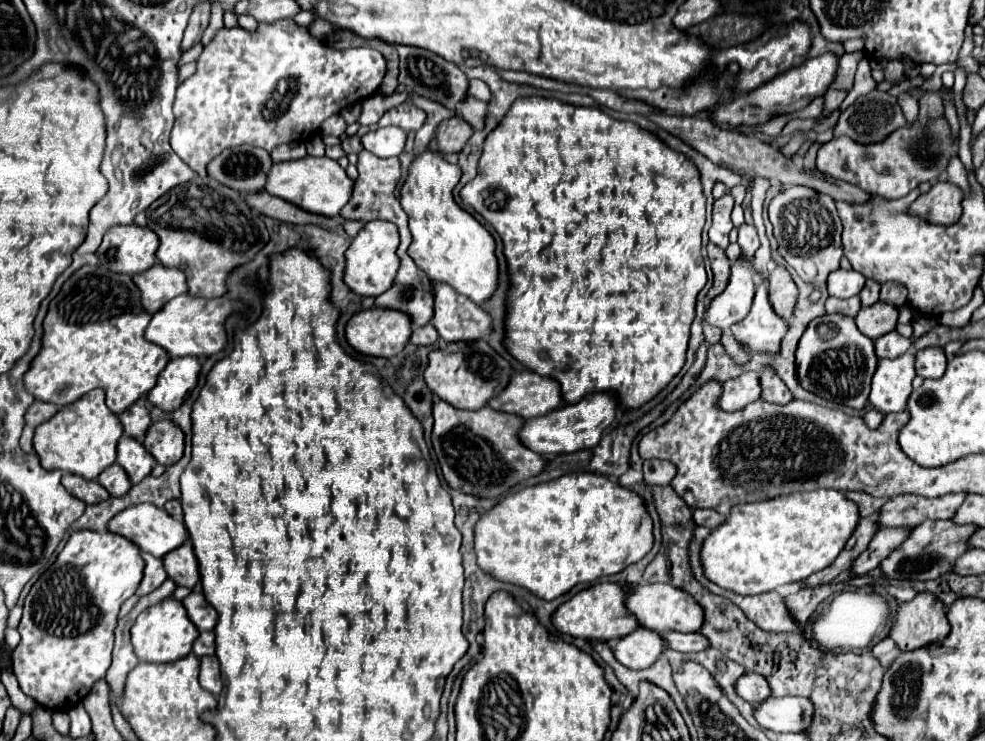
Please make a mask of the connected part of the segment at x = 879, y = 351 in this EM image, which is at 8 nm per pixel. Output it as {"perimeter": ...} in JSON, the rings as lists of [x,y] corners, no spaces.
{"perimeter":[[[892,331],[892,333],[886,333],[882,337],[878,337],[874,341],[876,345],[876,355],[878,359],[894,359],[894,357],[900,357],[904,355],[910,347],[912,347],[912,341],[908,337],[902,337],[898,331]]]}

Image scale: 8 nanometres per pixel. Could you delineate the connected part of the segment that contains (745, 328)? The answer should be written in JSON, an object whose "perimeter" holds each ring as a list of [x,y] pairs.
{"perimeter":[[[762,279],[756,295],[754,295],[754,305],[746,319],[736,323],[732,327],[734,337],[744,343],[750,351],[776,357],[780,351],[780,341],[788,331],[788,323],[782,321],[780,315],[770,307],[768,299],[768,285]]]}

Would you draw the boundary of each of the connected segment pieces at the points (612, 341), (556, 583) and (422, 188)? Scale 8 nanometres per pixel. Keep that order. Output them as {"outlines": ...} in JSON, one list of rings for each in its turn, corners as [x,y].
{"outlines":[[[[520,97],[512,103],[510,111],[504,115],[504,119],[498,123],[498,127],[486,137],[484,141],[484,147],[482,147],[482,157],[478,161],[478,175],[464,185],[464,189],[460,191],[462,195],[462,201],[472,205],[488,223],[494,225],[494,229],[500,233],[502,241],[504,241],[504,255],[508,259],[508,265],[510,265],[510,279],[512,279],[512,291],[510,291],[510,297],[508,297],[508,317],[506,317],[506,349],[522,363],[526,365],[528,369],[540,373],[540,375],[550,375],[554,377],[558,383],[560,383],[560,389],[562,389],[562,395],[564,395],[564,401],[566,403],[576,403],[578,399],[582,399],[582,395],[586,393],[596,393],[596,391],[614,391],[620,399],[620,403],[624,407],[630,407],[630,409],[636,409],[640,405],[644,405],[646,401],[650,401],[658,391],[662,391],[670,381],[672,377],[682,369],[684,365],[684,359],[686,359],[686,347],[688,347],[688,337],[690,337],[690,323],[694,319],[694,307],[696,307],[696,297],[700,293],[700,289],[706,285],[706,269],[704,269],[704,259],[702,259],[702,253],[700,253],[700,235],[702,235],[702,229],[704,229],[704,223],[706,223],[706,197],[704,197],[704,191],[702,191],[702,183],[700,183],[700,175],[698,175],[698,167],[694,167],[694,163],[690,163],[690,159],[686,159],[684,155],[680,155],[678,151],[666,147],[666,143],[656,137],[654,133],[638,127],[636,123],[632,121],[616,121],[612,117],[608,117],[604,111],[600,111],[598,107],[579,107],[578,105],[570,105],[570,103],[562,103],[558,99],[546,99],[546,97]]],[[[568,473],[548,483],[526,487],[502,499],[476,523],[478,565],[500,581],[526,587],[536,597],[552,601],[578,583],[592,583],[598,577],[620,573],[646,557],[654,545],[654,525],[644,499],[620,483],[598,473]]],[[[432,151],[416,155],[410,167],[410,175],[402,185],[400,199],[412,233],[408,255],[432,281],[446,283],[474,303],[484,305],[498,289],[500,271],[496,241],[480,221],[476,221],[454,201],[452,189],[458,185],[460,175],[462,171],[458,165],[444,161]]]]}

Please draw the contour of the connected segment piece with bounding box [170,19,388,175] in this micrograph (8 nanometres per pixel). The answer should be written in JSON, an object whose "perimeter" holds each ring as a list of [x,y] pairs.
{"perimeter":[[[294,19],[258,23],[256,31],[244,31],[240,25],[232,29],[222,27],[198,57],[196,73],[176,91],[176,123],[170,135],[170,145],[198,175],[206,175],[208,163],[228,147],[246,143],[272,151],[282,143],[306,141],[328,117],[334,113],[338,115],[342,107],[370,97],[380,87],[386,71],[386,59],[380,51],[364,47],[344,51],[332,49]]]}

